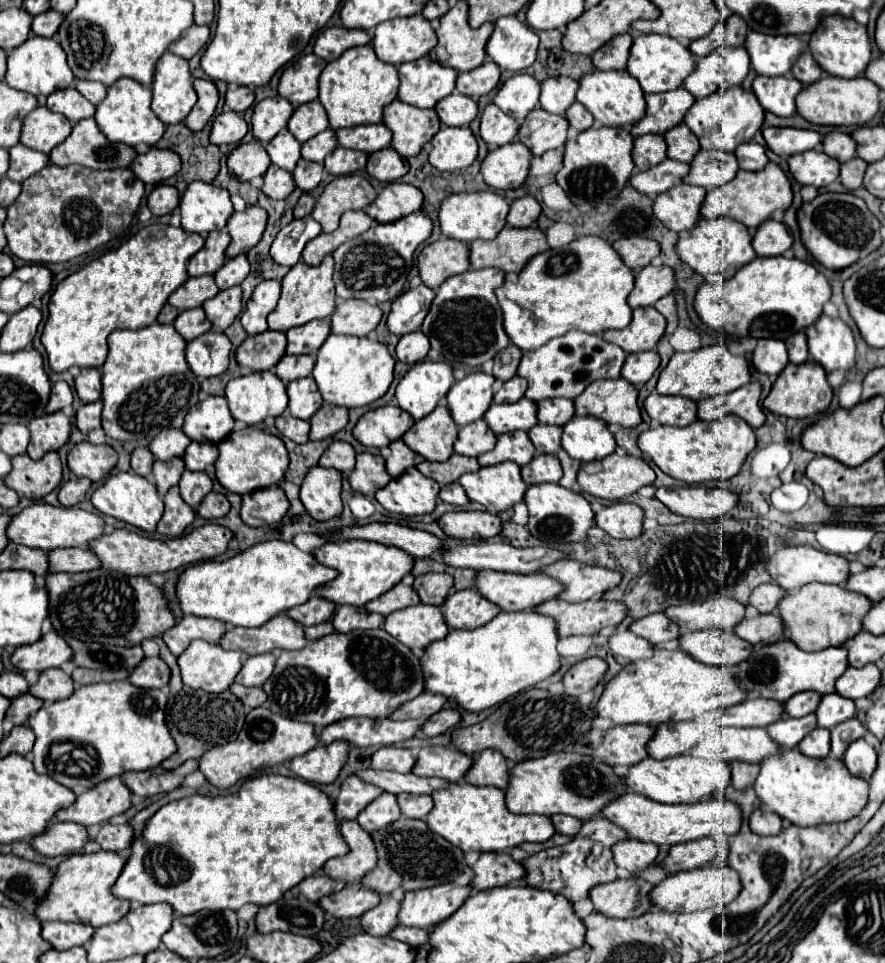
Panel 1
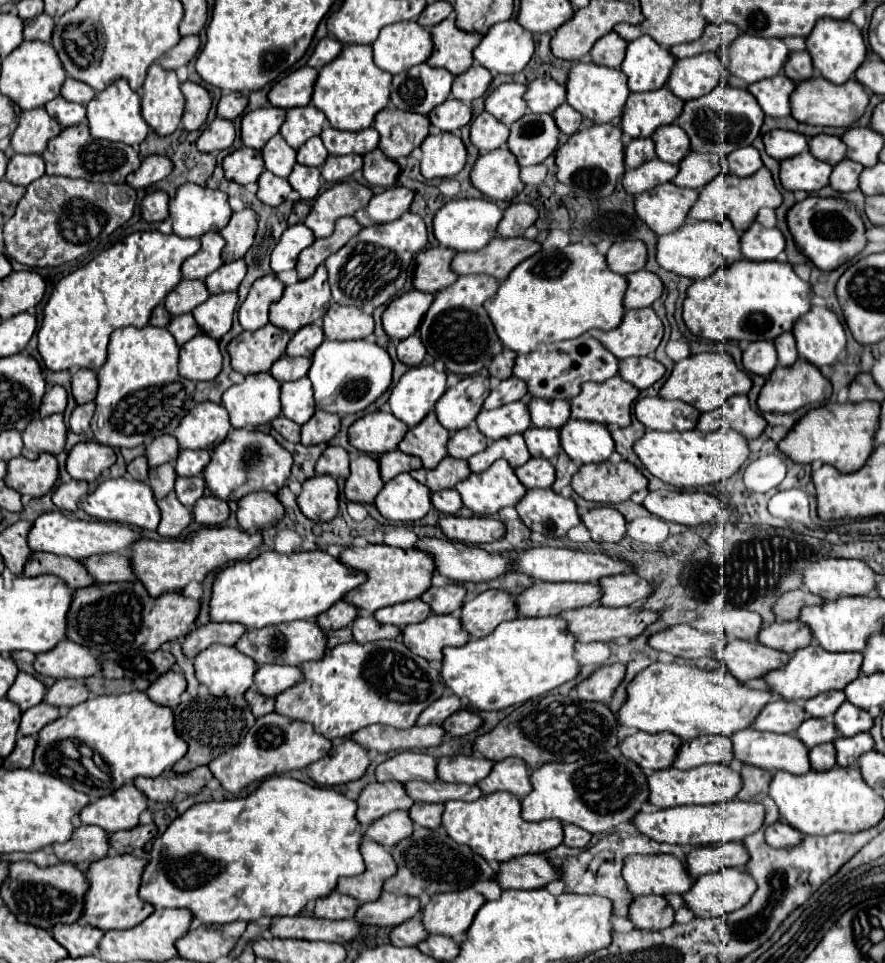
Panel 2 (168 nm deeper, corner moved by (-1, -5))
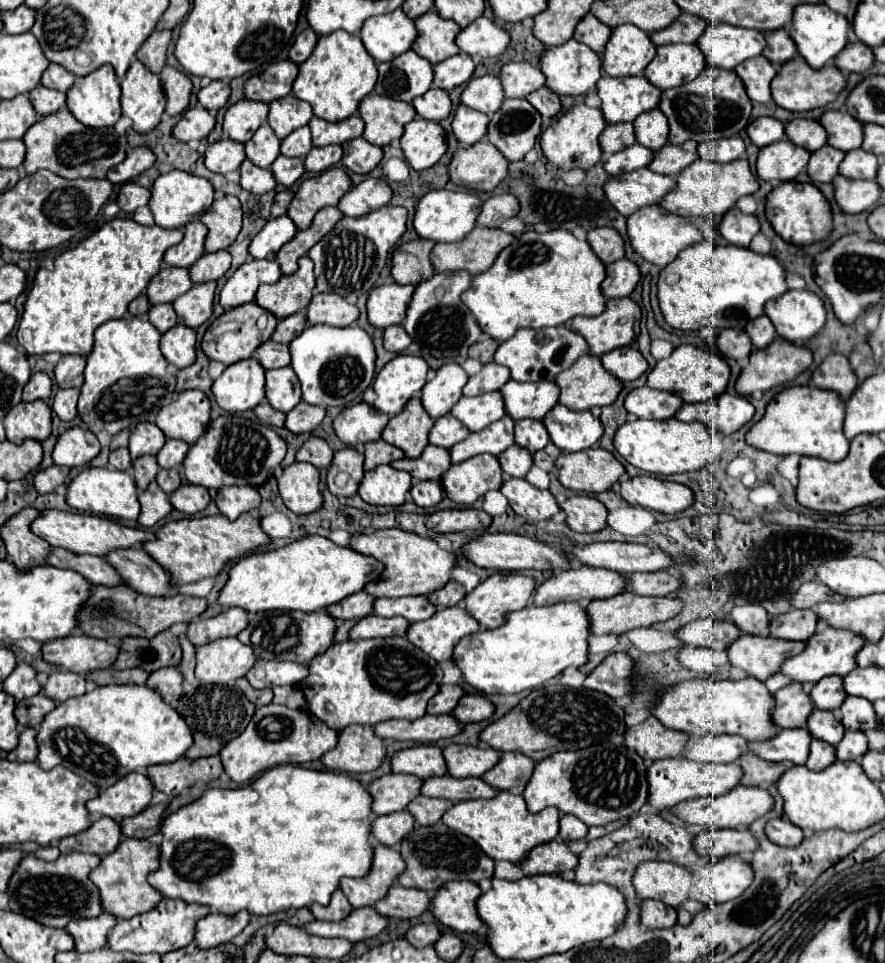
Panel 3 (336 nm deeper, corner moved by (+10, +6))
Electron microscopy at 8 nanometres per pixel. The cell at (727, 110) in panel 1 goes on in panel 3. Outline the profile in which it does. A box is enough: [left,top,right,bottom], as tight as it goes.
[659,67,751,145]

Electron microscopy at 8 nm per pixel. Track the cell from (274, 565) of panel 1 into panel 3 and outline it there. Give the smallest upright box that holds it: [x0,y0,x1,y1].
[217,535,383,613]

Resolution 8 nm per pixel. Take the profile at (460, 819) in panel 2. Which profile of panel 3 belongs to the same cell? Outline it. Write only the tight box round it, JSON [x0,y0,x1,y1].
[441,791,561,863]

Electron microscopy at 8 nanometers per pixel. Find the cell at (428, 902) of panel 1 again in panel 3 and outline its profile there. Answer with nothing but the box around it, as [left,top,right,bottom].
[431,881,483,933]

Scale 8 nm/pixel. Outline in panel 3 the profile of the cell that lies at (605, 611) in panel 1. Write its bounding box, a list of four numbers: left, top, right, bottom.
[585,593,683,635]

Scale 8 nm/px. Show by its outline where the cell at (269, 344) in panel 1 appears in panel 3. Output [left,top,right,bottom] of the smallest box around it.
[201,303,277,365]

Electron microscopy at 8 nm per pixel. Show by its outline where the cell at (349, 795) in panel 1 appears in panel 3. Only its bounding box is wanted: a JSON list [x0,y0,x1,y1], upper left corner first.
[367,773,421,815]

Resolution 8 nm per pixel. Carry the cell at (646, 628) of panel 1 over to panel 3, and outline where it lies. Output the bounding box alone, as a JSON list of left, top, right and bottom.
[675,619,739,649]

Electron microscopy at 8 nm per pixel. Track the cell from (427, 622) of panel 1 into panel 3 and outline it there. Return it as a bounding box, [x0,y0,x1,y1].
[407,605,479,661]

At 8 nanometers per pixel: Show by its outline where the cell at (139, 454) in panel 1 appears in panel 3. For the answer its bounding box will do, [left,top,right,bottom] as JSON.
[109,447,133,471]

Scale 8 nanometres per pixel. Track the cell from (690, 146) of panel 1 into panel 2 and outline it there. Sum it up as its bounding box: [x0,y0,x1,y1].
[650,124,690,166]

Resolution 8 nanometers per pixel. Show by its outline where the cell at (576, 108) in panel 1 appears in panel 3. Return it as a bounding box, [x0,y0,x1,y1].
[527,87,561,117]

